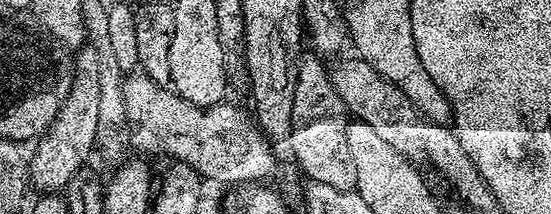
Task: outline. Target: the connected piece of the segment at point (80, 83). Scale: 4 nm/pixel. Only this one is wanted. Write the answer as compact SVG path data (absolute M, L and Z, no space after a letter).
M88 45L74 54L75 78L69 95L63 106L57 111L55 122L46 133L38 138L34 146L35 154L29 157L29 181L43 195L55 195L66 190L68 183L86 165L91 157L91 148L96 148L98 125L98 108L100 106L101 86L96 82L96 52Z

